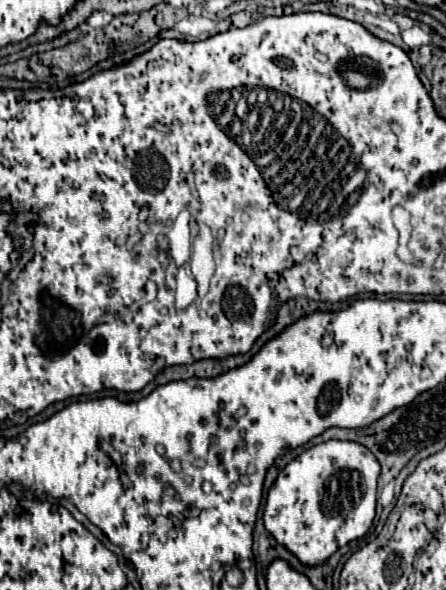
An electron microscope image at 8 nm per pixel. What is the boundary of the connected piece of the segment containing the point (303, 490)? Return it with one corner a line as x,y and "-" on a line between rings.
328,440
304,450
294,458
276,478
274,486
266,496
264,506
264,526
284,544
292,554
300,558
302,564
318,564
330,558
338,550
336,536
346,536
346,544
368,532
376,510
376,480
380,476
380,462
370,454
370,450
358,442

